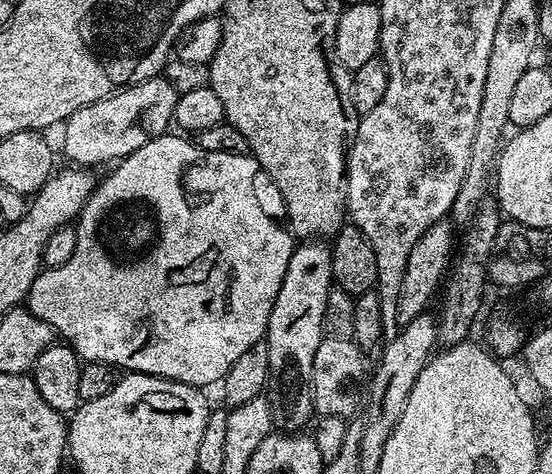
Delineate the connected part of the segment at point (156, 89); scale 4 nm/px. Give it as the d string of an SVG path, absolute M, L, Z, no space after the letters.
M157 75L139 81L136 85L125 85L124 88L109 93L98 103L90 103L86 107L74 111L74 115L70 115L62 125L65 155L76 167L97 167L96 165L102 164L103 161L116 163L122 157L129 157L131 153L138 151L138 147L146 147L146 143L150 143L155 137L165 136L169 132L170 126L173 124L172 116L177 96L177 90L167 78L164 75Z

